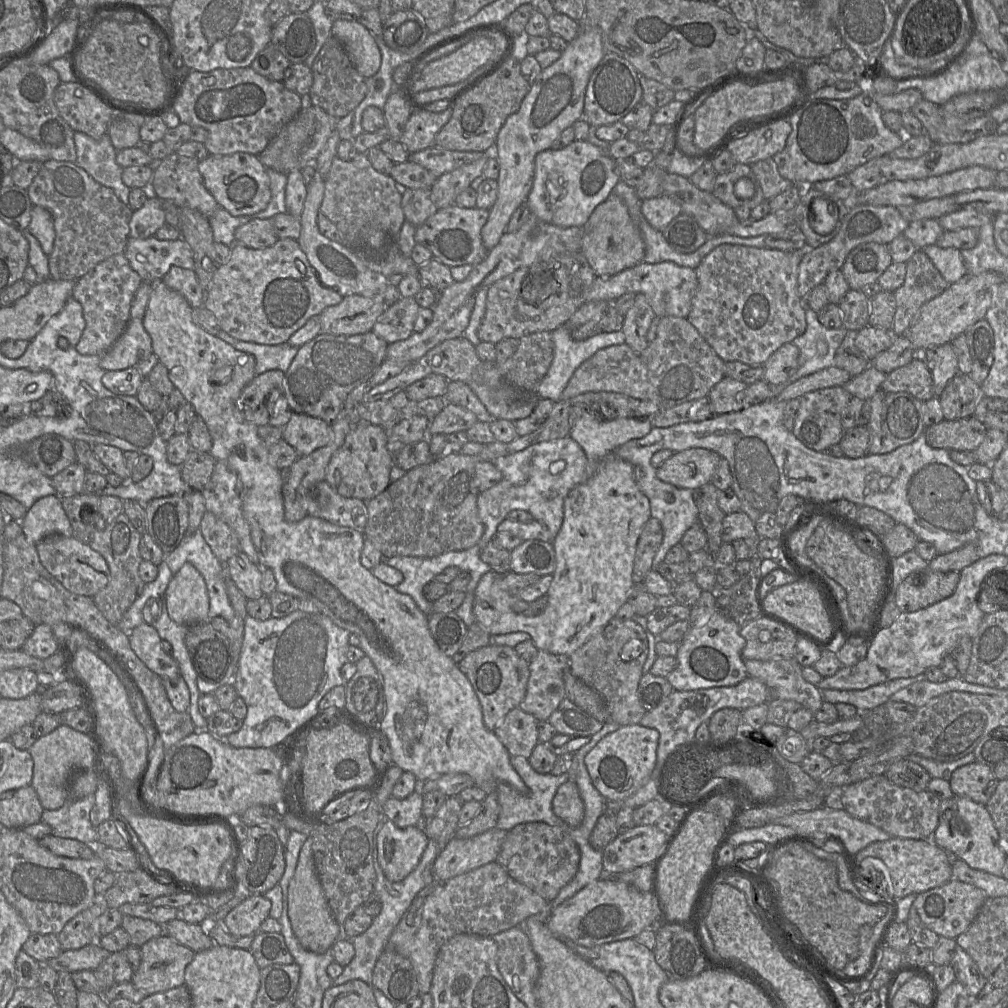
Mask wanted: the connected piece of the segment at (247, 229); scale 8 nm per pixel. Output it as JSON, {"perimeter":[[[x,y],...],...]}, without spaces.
{"perimeter":[[[254,219],[235,230],[235,242],[251,249],[273,246],[278,240],[275,228],[269,219]]]}

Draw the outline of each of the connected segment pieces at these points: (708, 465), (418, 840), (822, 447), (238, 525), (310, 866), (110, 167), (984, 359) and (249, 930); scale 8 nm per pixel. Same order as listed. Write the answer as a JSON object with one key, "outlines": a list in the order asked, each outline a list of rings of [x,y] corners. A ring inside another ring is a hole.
{"outlines":[[[[690,448],[674,453],[656,471],[658,479],[678,488],[692,489],[709,483],[721,456],[705,448]]],[[[385,820],[376,839],[377,860],[385,877],[390,882],[405,879],[419,864],[428,840],[416,826],[400,828]]],[[[842,386],[812,391],[799,398],[800,406],[794,417],[793,435],[806,447],[824,452],[828,447],[839,444],[845,430],[841,424],[842,412],[851,399]]],[[[216,461],[213,474],[203,490],[205,508],[224,521],[237,535],[241,551],[259,565],[257,552],[250,536],[250,527],[242,511],[240,481],[222,461]]],[[[311,838],[303,844],[294,876],[289,882],[288,916],[298,942],[309,952],[323,954],[340,938],[340,925],[332,914],[316,871]]],[[[74,132],[75,164],[84,169],[96,182],[111,188],[125,205],[129,203],[131,188],[122,181],[123,168],[117,163],[117,150],[108,133],[94,139],[82,132]]],[[[984,318],[973,324],[965,336],[972,359],[972,370],[968,375],[981,385],[994,361],[994,333]]],[[[253,894],[232,909],[223,924],[233,935],[255,935],[260,931],[263,921],[270,916],[271,905],[271,901],[263,894]]]]}

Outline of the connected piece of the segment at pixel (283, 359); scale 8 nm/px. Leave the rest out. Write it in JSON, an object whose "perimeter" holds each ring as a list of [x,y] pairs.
{"perimeter":[[[238,340],[236,350],[251,354],[255,359],[255,374],[259,375],[269,370],[286,372],[291,365],[299,347],[287,342],[277,345],[265,345]]]}

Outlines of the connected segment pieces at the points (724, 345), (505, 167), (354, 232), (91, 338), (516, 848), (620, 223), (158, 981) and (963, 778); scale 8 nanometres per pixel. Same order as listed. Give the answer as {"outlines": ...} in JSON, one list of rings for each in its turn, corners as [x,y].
{"outlines":[[[[721,244],[695,268],[698,286],[687,320],[724,362],[764,365],[782,345],[802,335],[807,326],[806,301],[798,292],[799,263],[803,251],[783,251],[738,244]]],[[[580,24],[578,35],[568,42],[560,58],[543,69],[531,83],[519,110],[511,114],[500,129],[494,149],[489,152],[498,161],[499,176],[496,180],[497,199],[481,230],[482,242],[487,251],[499,243],[515,210],[526,203],[533,185],[535,156],[551,149],[552,143],[562,131],[582,118],[589,78],[604,54],[600,29],[589,24]]],[[[357,153],[350,161],[335,157],[325,179],[324,197],[320,212],[335,224],[344,239],[344,245],[368,261],[368,266],[386,277],[393,274],[419,274],[419,266],[411,257],[404,256],[398,246],[398,237],[406,221],[401,206],[402,195],[390,175],[375,170],[365,153]]],[[[123,253],[101,261],[75,282],[72,298],[81,304],[85,319],[85,328],[76,345],[80,354],[102,356],[112,347],[128,325],[131,302],[142,282]]],[[[528,822],[507,832],[496,861],[514,880],[551,902],[575,877],[580,859],[579,847],[567,831],[544,822]]],[[[613,192],[600,203],[583,227],[581,252],[597,277],[610,277],[643,262],[645,242],[623,201]]],[[[166,933],[152,938],[141,948],[141,963],[131,982],[146,996],[185,984],[185,971],[195,952]]],[[[977,761],[957,768],[949,780],[955,796],[969,798],[985,806],[998,783],[992,768]]]]}

